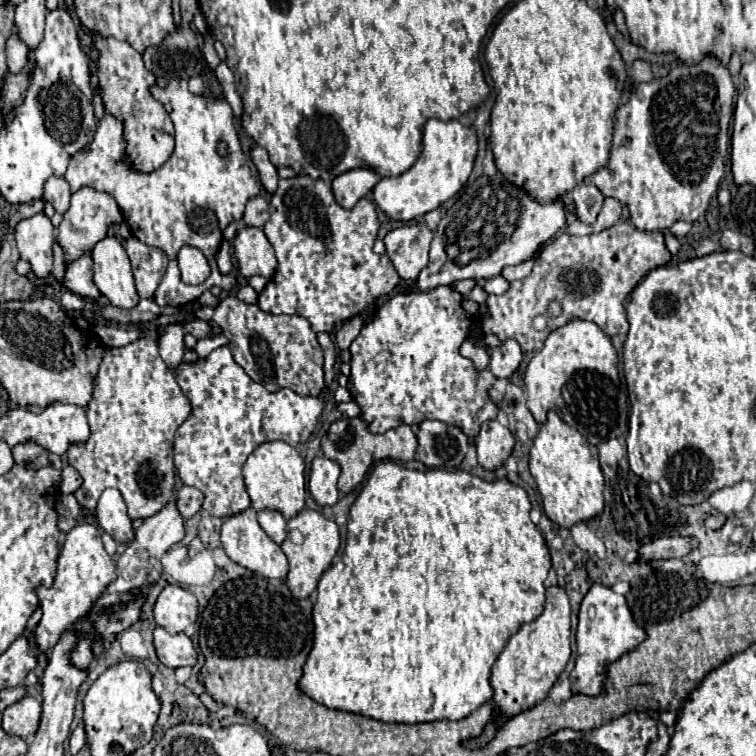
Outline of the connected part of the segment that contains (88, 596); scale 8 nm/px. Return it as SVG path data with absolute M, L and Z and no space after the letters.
M86 522L78 524L66 534L62 552L58 558L58 572L54 576L54 584L39 586L36 590L44 614L42 614L42 620L38 622L34 640L42 652L52 648L58 642L58 638L70 630L72 622L88 614L88 610L92 608L92 602L116 578L114 566L116 566L114 560L104 550L100 530L94 524L86 524Z

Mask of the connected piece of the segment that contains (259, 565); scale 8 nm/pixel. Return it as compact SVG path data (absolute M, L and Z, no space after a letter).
M248 508L240 514L234 514L234 516L228 516L222 524L222 544L224 544L224 550L226 554L238 562L240 566L264 576L264 578L280 578L284 580L288 576L288 560L286 560L286 554L282 552L280 544L276 544L258 524L256 520L256 510Z

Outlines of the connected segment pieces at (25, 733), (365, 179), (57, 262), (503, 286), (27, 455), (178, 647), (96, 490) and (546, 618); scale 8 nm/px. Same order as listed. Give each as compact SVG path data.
M28 696L16 702L16 706L8 706L8 710L2 712L2 728L8 734L14 734L26 740L28 736L36 734L40 716L42 716L42 704L32 696Z
M368 168L348 170L334 178L332 192L334 192L336 202L342 208L350 210L350 208L354 208L354 204L360 198L364 198L372 192L372 188L378 184L378 180L380 180L380 176L374 170L368 170Z
M54 242L54 270L52 270L52 274L56 276L58 282L62 282L62 278L64 278L64 266L66 266L64 250L62 250L62 246L58 242Z
M496 276L484 282L484 290L486 294L504 294L508 290L508 282L502 276Z
M24 442L24 444L18 444L12 448L12 454L14 454L14 460L18 464L24 464L24 462L32 462L34 468L36 466L46 466L46 464L54 464L56 468L62 468L62 458L42 446L38 446L36 442Z
M158 626L154 630L154 646L158 660L170 668L194 666L198 662L198 652L184 632L168 634L164 628Z
M144 336L128 346L106 350L88 404L90 438L84 444L70 444L66 452L68 462L84 478L82 488L74 492L80 508L86 514L94 512L106 486L122 492L132 520L154 516L172 502L176 486L172 440L190 412L192 404L180 390L174 370L158 354L156 336Z
M550 586L546 590L544 612L520 626L520 630L508 640L506 648L498 656L492 668L492 686L494 702L500 710L500 718L508 714L518 714L520 710L532 708L536 702L542 702L570 658L570 600L562 586Z

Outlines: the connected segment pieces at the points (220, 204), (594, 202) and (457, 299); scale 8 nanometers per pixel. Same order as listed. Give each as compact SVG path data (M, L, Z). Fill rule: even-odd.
M182 78L170 80L166 88L152 86L152 94L164 104L176 128L176 148L160 170L152 174L134 174L128 168L124 158L122 126L106 114L100 120L94 142L88 146L88 150L76 154L76 158L72 158L72 162L68 164L64 180L68 180L72 192L82 186L94 186L116 198L124 220L132 230L132 236L148 246L164 250L170 260L166 274L154 294L154 302L158 306L186 306L196 302L200 294L204 290L210 290L212 286L232 290L232 286L236 284L236 278L232 274L222 276L218 272L216 252L220 248L224 228L234 222L234 218L242 218L244 206L250 196L258 196L260 182L248 166L248 158L242 151L234 130L232 109L225 99L194 96L188 92L188 82ZM220 142L226 144L226 156L218 154ZM186 202L190 202L190 224ZM186 244L198 248L212 268L208 280L200 286L184 284L180 278L176 256L178 250Z
M584 180L580 182L574 190L572 190L572 198L574 198L574 204L576 204L576 216L586 222L586 224L592 224L596 222L596 216L602 208L602 202L604 202L604 196L602 192L592 184L592 180Z
M438 286L426 292L406 292L400 288L392 298L380 304L376 314L368 324L364 324L360 336L352 342L352 392L354 400L362 408L362 420L368 422L368 428L376 434L390 430L392 426L408 424L414 426L422 420L442 420L456 424L464 434L474 440L484 420L492 420L498 414L498 408L488 398L488 388L494 384L490 370L476 372L472 360L460 356L460 344L468 338L470 320L462 310L462 294L450 286Z

